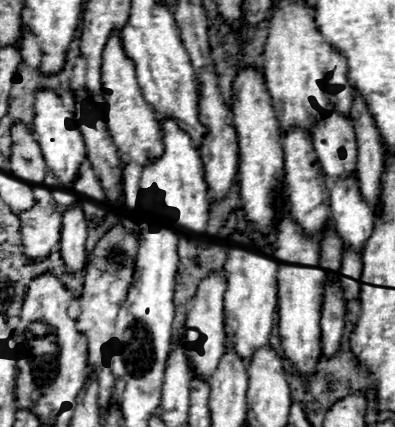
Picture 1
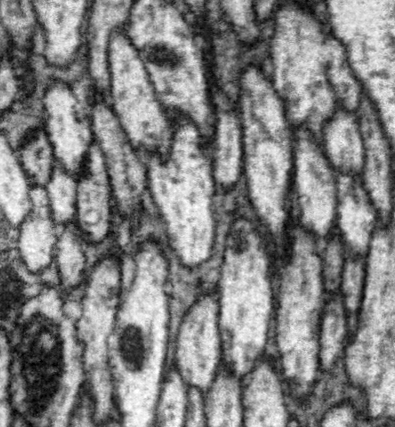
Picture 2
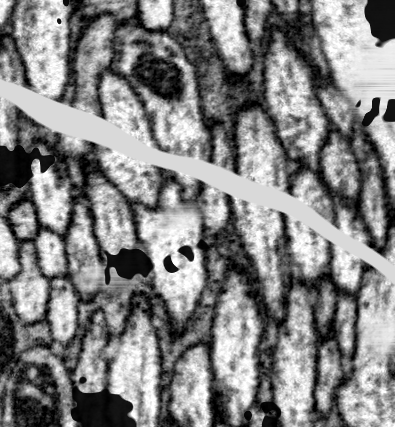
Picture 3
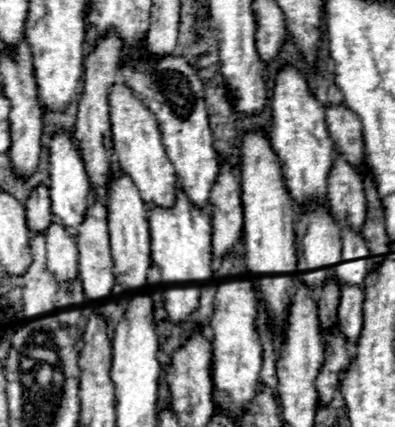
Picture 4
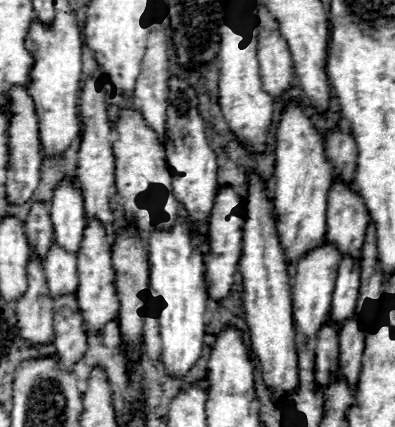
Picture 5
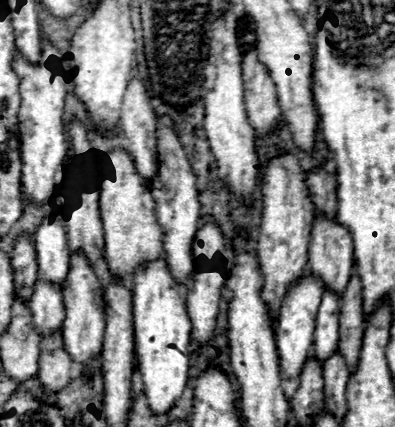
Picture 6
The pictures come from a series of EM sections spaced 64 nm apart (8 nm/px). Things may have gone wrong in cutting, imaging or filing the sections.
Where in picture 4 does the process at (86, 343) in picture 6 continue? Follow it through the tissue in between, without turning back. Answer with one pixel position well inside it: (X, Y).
(96, 262)

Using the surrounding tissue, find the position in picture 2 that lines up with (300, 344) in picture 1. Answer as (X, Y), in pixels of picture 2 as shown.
(298, 343)

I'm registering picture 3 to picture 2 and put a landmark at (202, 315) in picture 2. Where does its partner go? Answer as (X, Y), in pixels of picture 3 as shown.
(196, 347)

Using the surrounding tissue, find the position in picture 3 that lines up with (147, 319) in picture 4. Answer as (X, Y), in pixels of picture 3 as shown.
(145, 357)

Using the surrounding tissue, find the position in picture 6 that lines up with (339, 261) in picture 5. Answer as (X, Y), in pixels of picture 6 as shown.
(323, 279)

